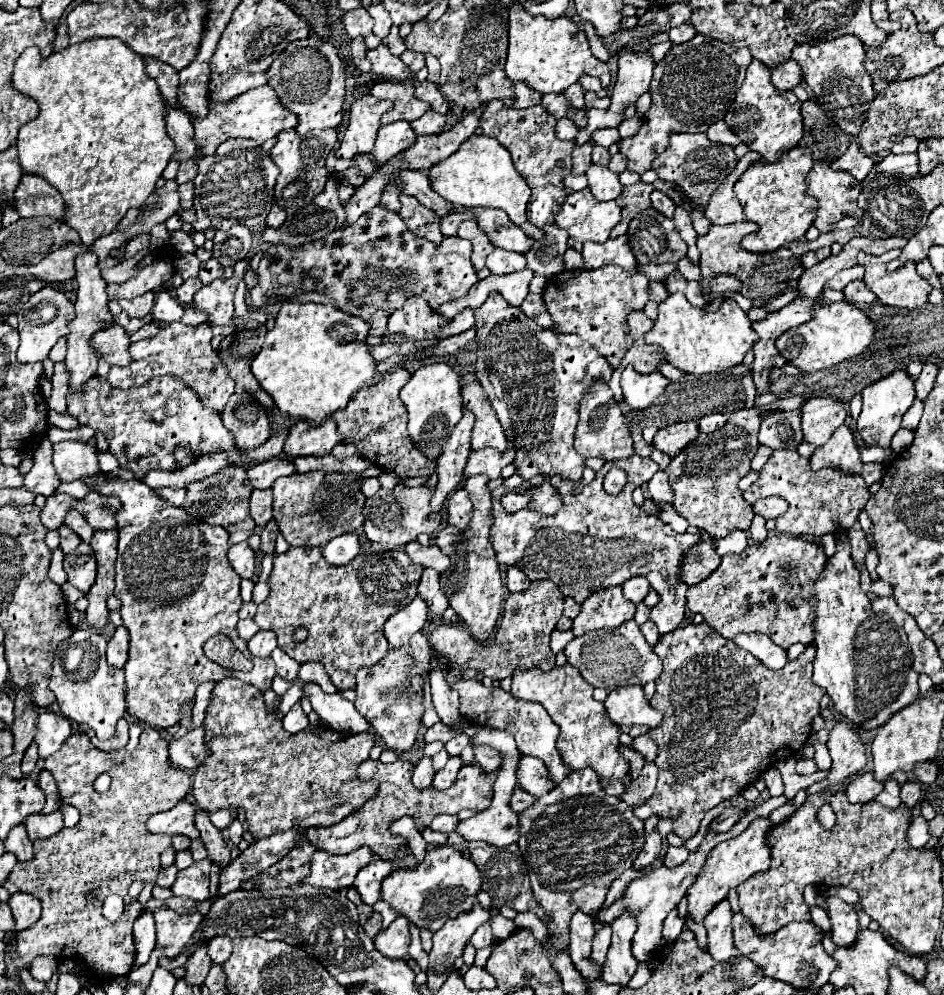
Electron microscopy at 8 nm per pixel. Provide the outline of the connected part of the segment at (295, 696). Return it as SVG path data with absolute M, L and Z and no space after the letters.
M295 681L295 685L281 697L281 711L287 713L301 697L303 697L303 683Z

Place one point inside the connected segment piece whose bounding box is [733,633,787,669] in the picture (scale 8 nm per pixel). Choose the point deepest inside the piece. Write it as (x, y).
(771, 656)

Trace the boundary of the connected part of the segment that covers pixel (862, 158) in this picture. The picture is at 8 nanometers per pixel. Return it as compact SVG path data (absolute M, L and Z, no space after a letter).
M851 143L839 159L831 161L831 167L837 171L849 171L857 181L863 181L867 173L873 169L873 159L867 157L857 143Z

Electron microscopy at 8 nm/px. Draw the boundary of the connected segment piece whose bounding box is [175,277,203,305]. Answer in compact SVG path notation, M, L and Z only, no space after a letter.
M193 277L193 279L187 279L177 291L175 291L175 295L177 295L177 301L181 303L181 305L191 305L193 303L193 295L201 289L203 285L201 285L201 281L199 281L199 277Z

